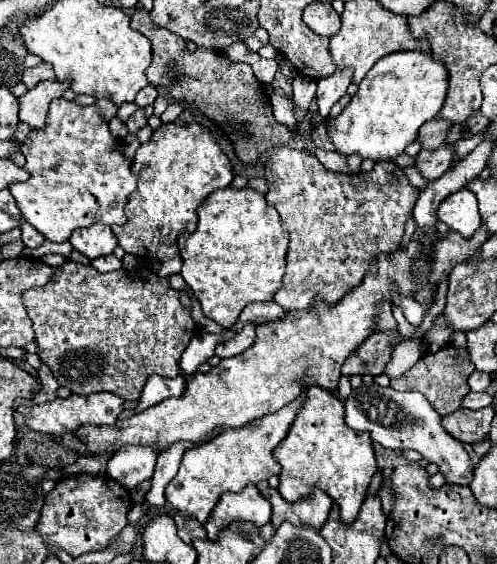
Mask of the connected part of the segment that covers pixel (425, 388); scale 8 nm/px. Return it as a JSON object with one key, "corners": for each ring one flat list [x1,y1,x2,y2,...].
{"corners":[[445,345,437,353,425,353,407,373,391,379,391,387,397,391,419,391,429,399,429,403,433,405,433,409,439,415,449,415,461,407,463,397,469,393,467,379,473,371,475,371,475,367,473,367,473,363,469,363,467,349,457,349,453,345]]}

